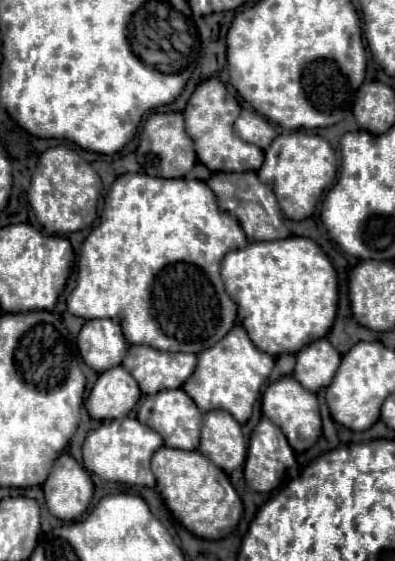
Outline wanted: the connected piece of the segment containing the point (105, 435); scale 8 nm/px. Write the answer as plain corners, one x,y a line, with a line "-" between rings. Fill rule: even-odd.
121,418
121,420
107,420
97,430
89,432
83,444
83,466
109,482
121,484
135,484
135,486
155,486
155,476
149,468
151,456
157,448
163,446
163,438
143,426
137,418

